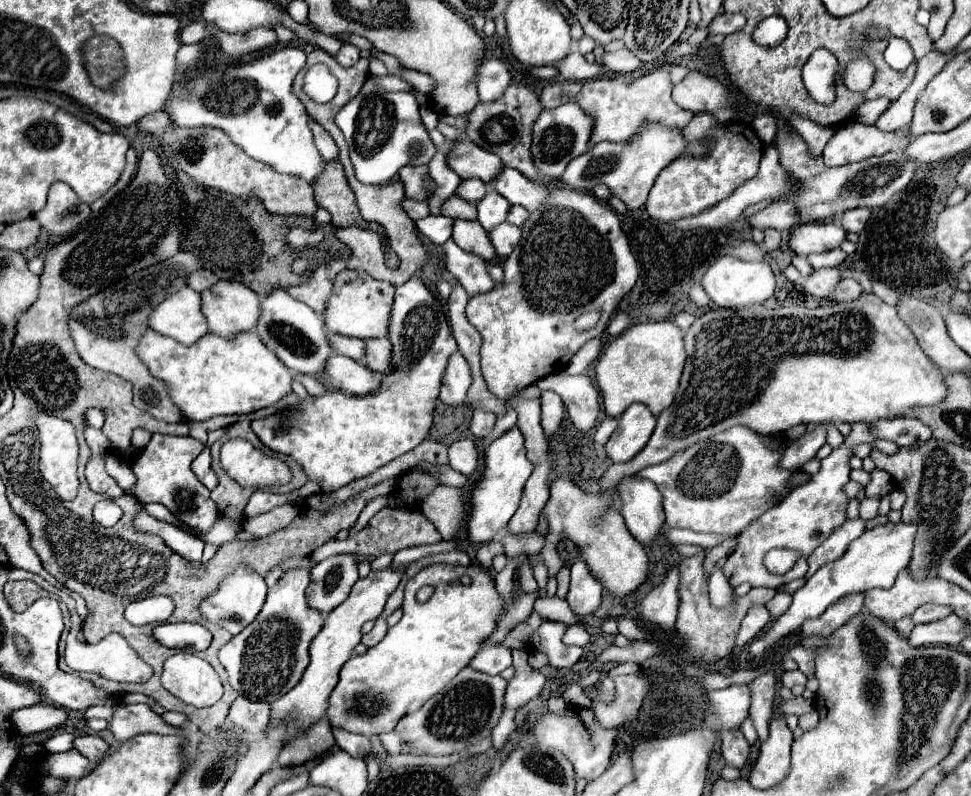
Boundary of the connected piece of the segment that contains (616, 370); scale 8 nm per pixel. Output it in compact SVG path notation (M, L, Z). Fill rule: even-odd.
M673 321L635 323L633 327L623 331L605 347L595 365L605 413L617 419L631 403L639 401L645 403L655 417L661 415L661 411L671 407L675 399L685 359L687 353L683 347L683 331Z

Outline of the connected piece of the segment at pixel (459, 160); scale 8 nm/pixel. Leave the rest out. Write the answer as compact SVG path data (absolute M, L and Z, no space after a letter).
M465 141L449 145L449 165L463 179L481 179L483 183L491 183L503 169L503 161L495 153Z

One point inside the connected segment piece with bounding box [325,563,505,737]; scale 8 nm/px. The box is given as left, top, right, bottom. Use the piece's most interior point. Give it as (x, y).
(433, 641)

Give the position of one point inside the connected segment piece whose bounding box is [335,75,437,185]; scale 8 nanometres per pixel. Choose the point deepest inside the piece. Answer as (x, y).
(384, 131)

